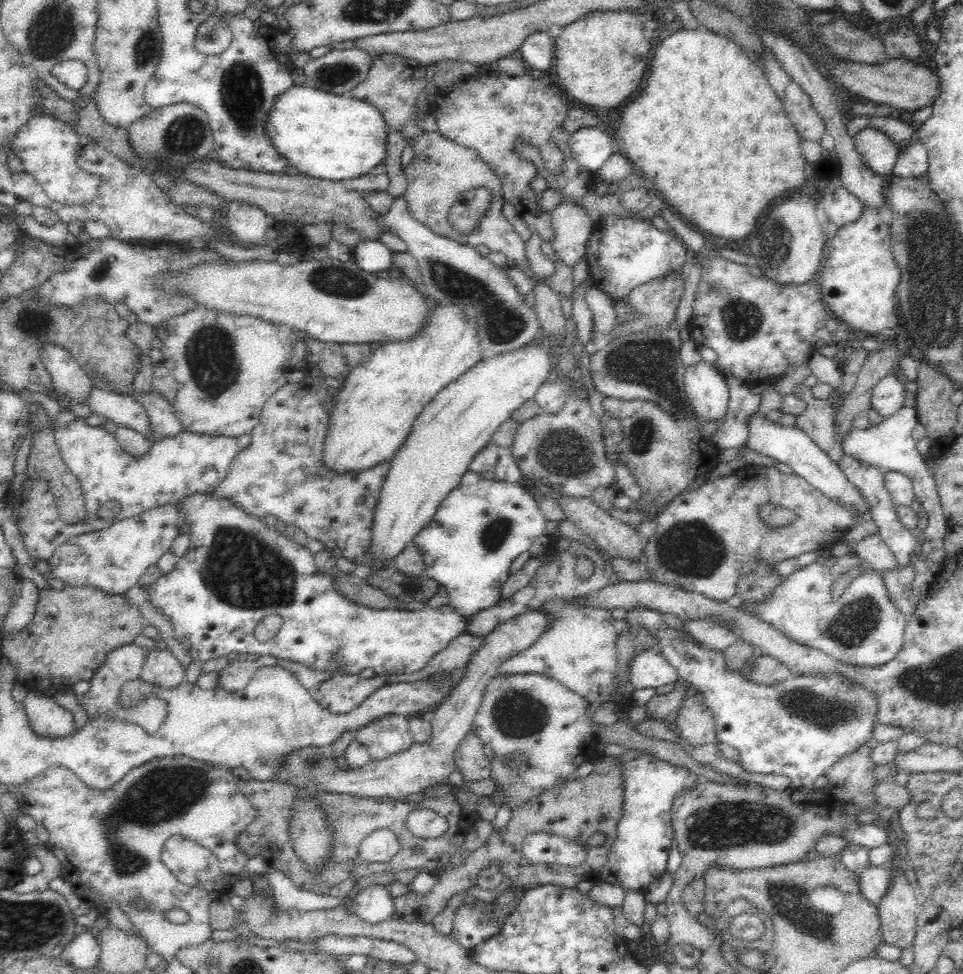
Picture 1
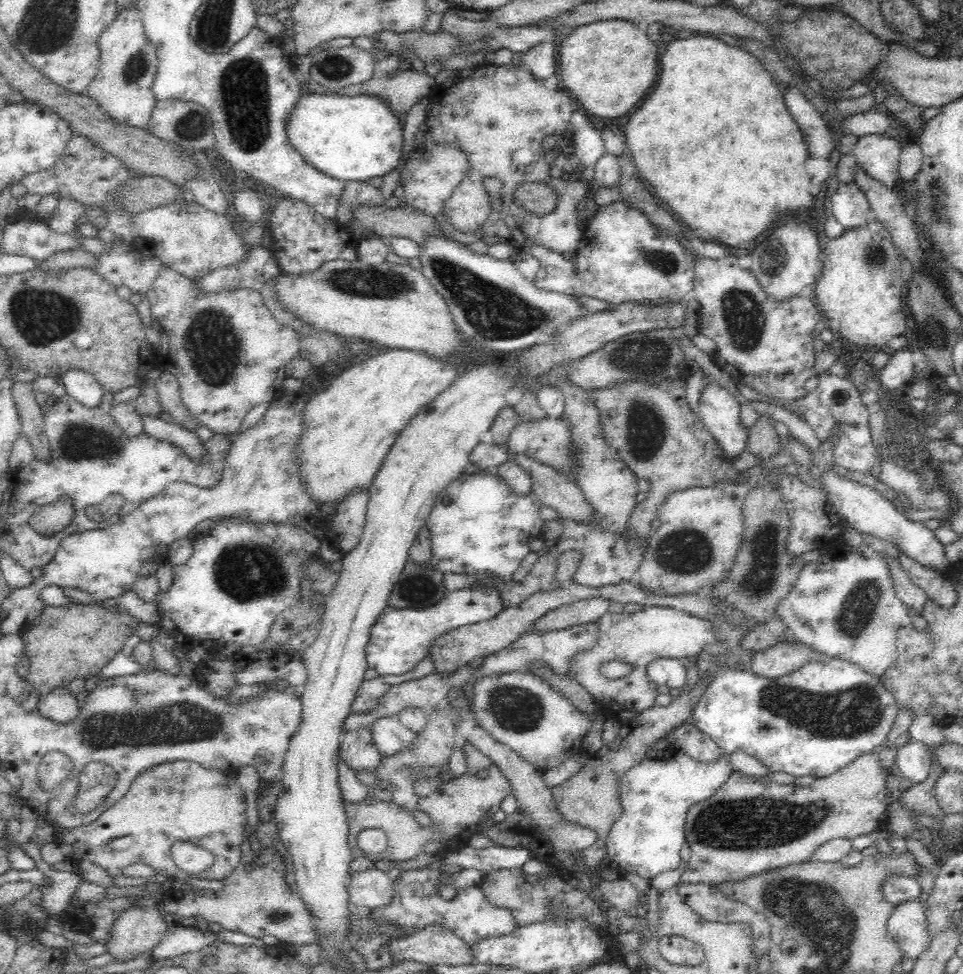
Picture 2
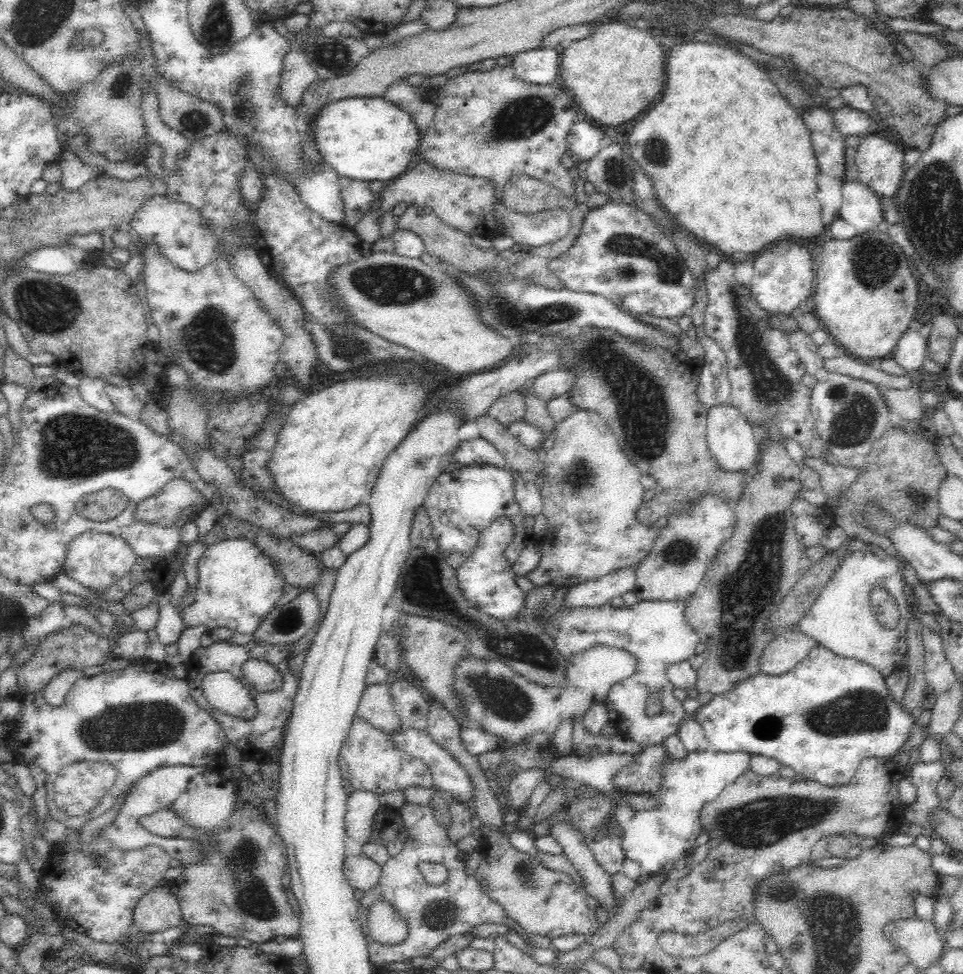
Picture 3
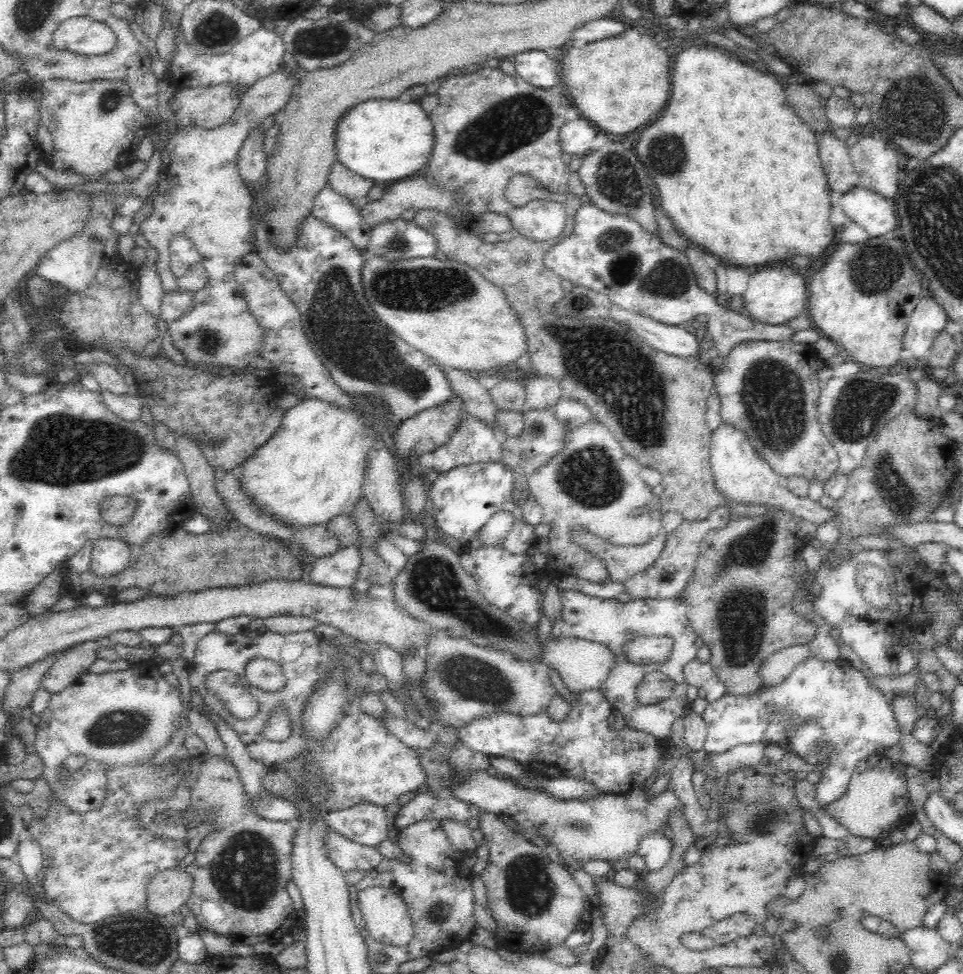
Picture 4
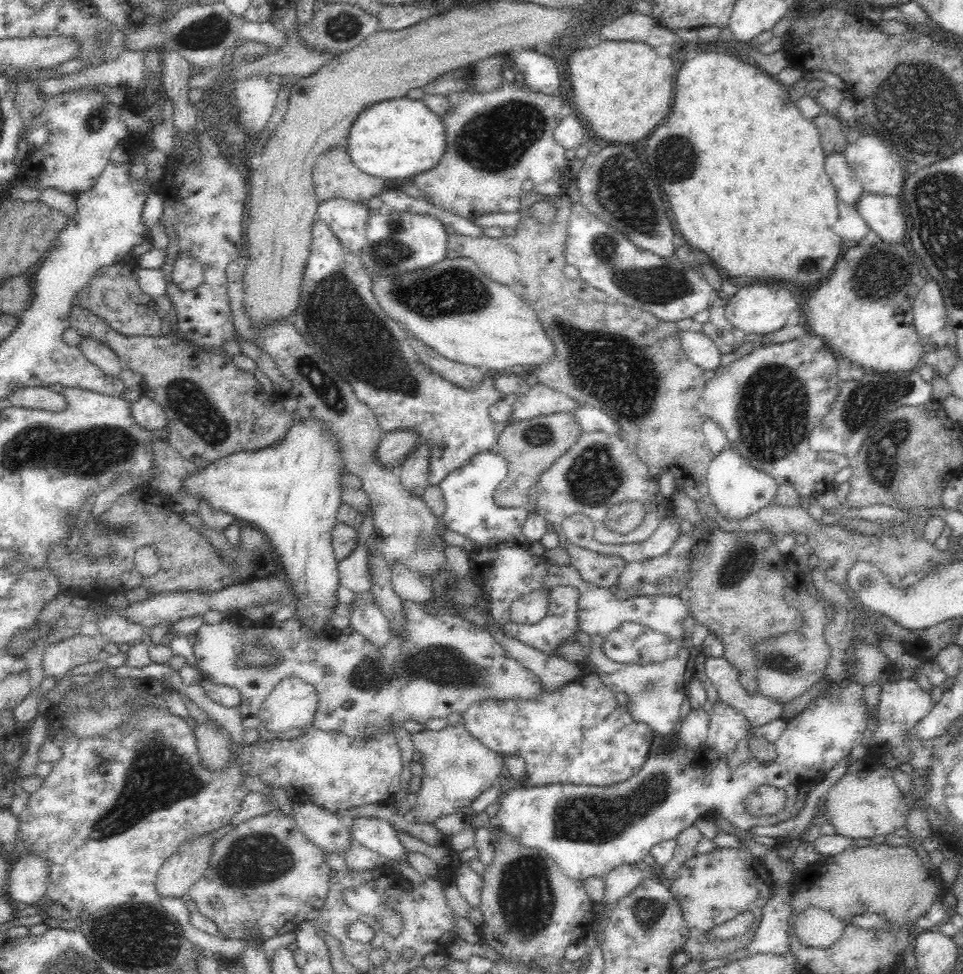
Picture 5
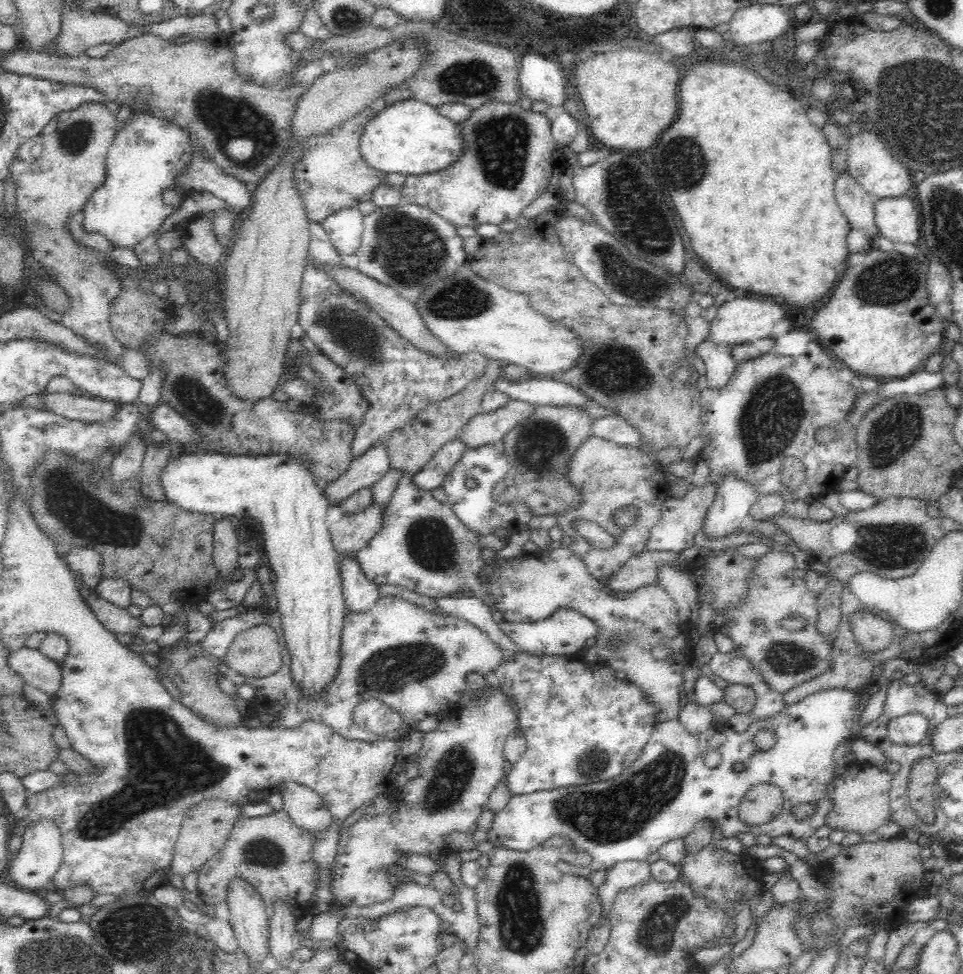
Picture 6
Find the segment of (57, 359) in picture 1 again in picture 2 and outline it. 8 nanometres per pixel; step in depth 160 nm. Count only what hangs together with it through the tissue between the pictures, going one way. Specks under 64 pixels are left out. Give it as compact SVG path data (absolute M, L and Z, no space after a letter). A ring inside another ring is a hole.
M69 369L59 376L59 379L63 383L65 392L85 408L98 407L104 396L102 385L97 384L90 373Z

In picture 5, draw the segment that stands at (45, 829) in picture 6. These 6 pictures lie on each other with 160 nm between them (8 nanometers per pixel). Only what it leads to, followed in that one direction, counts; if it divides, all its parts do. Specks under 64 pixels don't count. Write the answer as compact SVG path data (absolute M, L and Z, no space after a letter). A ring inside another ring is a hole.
M28 853L11 862L8 871L6 897L14 908L35 906L38 900L45 898L48 882L46 859Z

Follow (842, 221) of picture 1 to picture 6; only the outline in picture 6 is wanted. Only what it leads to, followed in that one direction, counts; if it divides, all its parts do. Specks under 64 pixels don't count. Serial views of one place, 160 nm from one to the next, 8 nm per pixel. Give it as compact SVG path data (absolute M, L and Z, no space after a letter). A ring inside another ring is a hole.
M878 198L874 202L874 215L879 233L898 246L902 246L902 242L916 244L920 238L918 212L914 210L910 198Z

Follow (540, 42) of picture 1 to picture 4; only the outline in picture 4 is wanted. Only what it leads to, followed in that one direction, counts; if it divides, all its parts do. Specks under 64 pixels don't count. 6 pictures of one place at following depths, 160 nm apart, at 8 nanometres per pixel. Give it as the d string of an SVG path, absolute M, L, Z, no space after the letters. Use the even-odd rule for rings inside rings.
M524 51L511 59L515 74L533 86L552 88L560 82L559 60L548 57L546 51Z

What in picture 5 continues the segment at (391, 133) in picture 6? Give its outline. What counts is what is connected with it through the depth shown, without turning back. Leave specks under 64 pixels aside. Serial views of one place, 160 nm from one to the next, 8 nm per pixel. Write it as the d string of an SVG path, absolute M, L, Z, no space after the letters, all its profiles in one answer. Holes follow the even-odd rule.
M422 99L382 100L358 114L348 131L345 146L352 163L362 172L386 180L410 180L440 162L446 148L444 123Z

